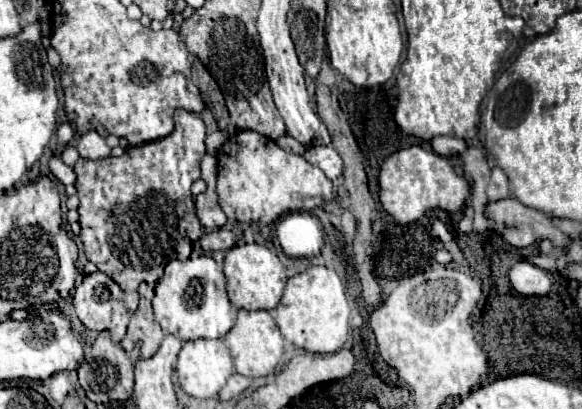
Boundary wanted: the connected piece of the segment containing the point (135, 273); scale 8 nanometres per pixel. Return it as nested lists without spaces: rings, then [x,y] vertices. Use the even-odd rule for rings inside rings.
[[[183,108],[175,110],[175,130],[153,142],[127,148],[123,156],[107,156],[103,160],[79,158],[73,166],[77,174],[79,194],[79,224],[81,242],[89,262],[111,276],[125,292],[129,310],[137,310],[137,286],[149,278],[153,266],[167,264],[173,258],[187,260],[191,246],[201,238],[203,228],[195,216],[191,184],[199,178],[199,164],[205,156],[205,124],[203,120]],[[117,204],[115,214],[111,208]],[[169,228],[179,230],[177,252],[169,236]]]

